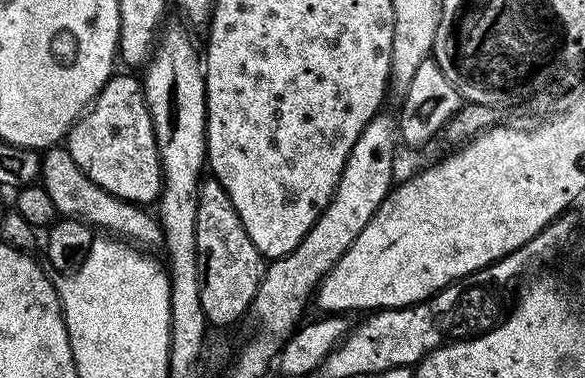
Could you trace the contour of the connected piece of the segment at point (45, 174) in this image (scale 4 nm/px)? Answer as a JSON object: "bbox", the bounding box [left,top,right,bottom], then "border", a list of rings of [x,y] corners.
{"bbox":[40,147,162,245],"border":[[[51,147],[41,154],[40,184],[44,191],[48,191],[55,210],[63,218],[84,221],[91,227],[99,225],[102,228],[99,230],[134,243],[147,241],[148,244],[154,245],[162,241],[162,230],[153,212],[135,205],[133,201],[121,201],[116,195],[104,191],[104,187],[100,187],[92,179],[88,179],[84,171],[80,171],[80,167],[65,147]]]}

